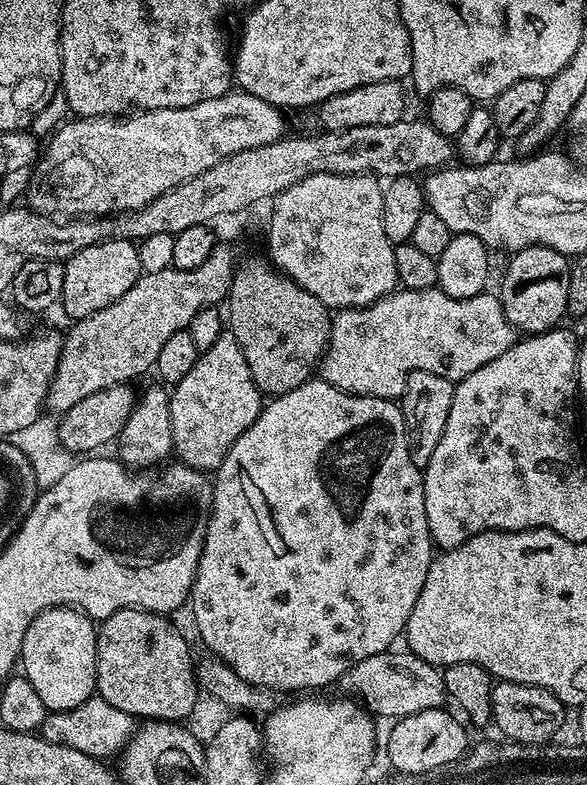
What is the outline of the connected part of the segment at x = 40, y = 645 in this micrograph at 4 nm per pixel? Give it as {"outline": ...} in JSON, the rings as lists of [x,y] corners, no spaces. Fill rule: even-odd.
{"outline":[[[65,606],[38,614],[26,630],[18,664],[49,712],[74,710],[96,692],[96,629],[92,617]]]}

